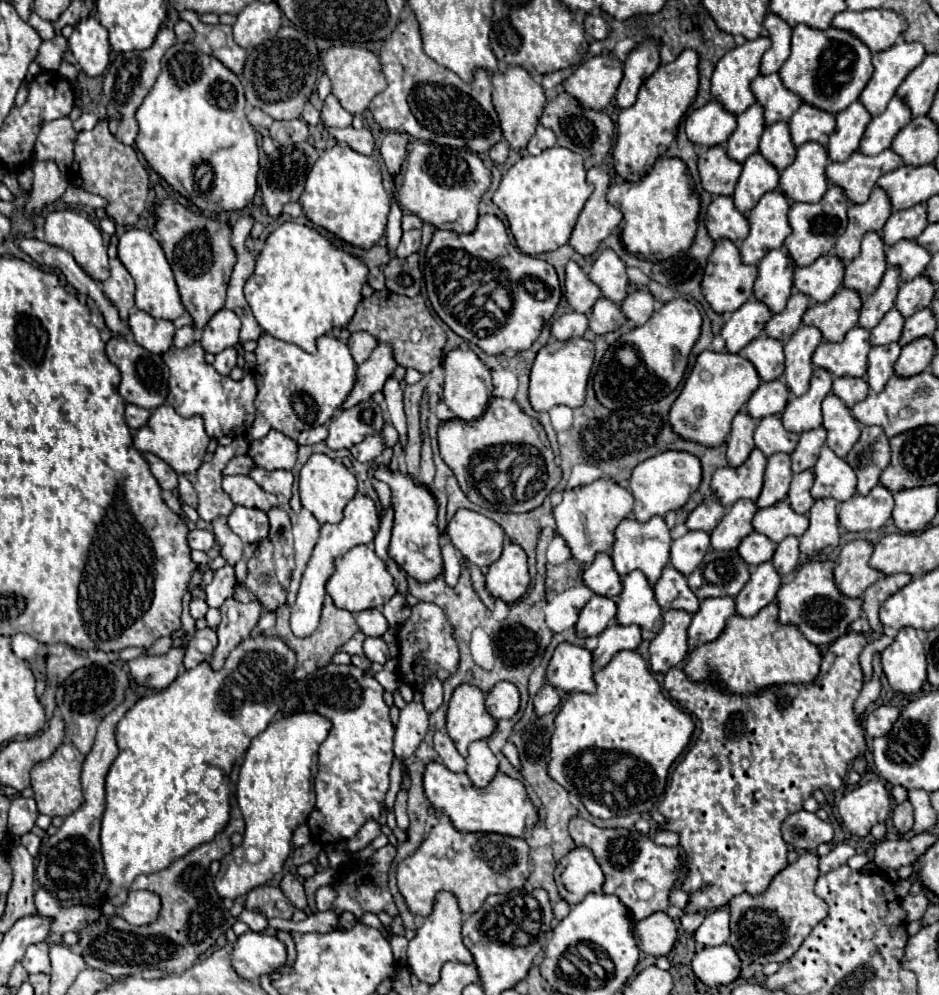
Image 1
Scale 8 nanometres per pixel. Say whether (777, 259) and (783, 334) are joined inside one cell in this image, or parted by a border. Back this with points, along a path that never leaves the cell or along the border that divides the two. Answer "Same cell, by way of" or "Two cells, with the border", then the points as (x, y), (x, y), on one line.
Two cells, with the border (773, 315), (777, 314), (778, 312), (783, 312), (786, 309), (789, 297), (792, 295), (794, 288)

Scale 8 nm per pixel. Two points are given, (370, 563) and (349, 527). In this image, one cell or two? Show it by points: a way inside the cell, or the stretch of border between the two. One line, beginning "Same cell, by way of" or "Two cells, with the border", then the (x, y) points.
Two cells, with the border (326, 594), (326, 582), (335, 572), (335, 561), (344, 557), (358, 544), (372, 544)

